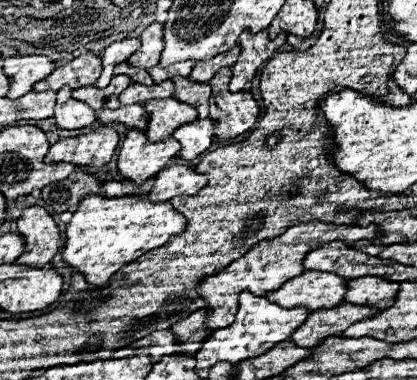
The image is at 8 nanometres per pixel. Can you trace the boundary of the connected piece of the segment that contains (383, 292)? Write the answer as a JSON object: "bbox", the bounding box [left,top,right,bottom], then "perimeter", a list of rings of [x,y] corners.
{"bbox":[345,277,399,309],"perimeter":[[[359,277],[349,281],[349,289],[345,301],[385,309],[393,299],[397,299],[399,283],[381,279],[381,277]]]}

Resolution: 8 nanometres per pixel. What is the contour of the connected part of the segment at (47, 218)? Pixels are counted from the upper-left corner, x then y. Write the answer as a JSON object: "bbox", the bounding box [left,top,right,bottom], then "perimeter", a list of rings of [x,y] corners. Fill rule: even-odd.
{"bbox":[15,207,61,267],"perimeter":[[[29,207],[17,219],[17,231],[25,239],[25,251],[15,261],[27,267],[43,267],[59,251],[61,235],[53,217],[43,207]]]}

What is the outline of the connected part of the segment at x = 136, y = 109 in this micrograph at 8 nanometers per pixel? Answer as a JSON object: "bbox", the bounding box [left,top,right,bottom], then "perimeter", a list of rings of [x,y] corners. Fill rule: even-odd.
{"bbox":[97,105,149,131],"perimeter":[[[125,105],[125,107],[119,107],[119,109],[103,109],[103,111],[99,111],[97,119],[103,125],[123,123],[129,129],[141,129],[141,131],[147,127],[147,121],[149,121],[143,105]]]}

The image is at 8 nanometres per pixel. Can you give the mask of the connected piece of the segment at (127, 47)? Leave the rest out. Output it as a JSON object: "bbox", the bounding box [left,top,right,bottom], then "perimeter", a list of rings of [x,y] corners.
{"bbox":[95,39,141,89],"perimeter":[[[123,39],[123,41],[117,41],[117,43],[111,43],[103,55],[101,55],[101,61],[103,61],[103,73],[99,77],[99,81],[95,83],[99,89],[107,87],[111,77],[113,77],[113,67],[127,61],[137,49],[141,47],[139,39]]]}

